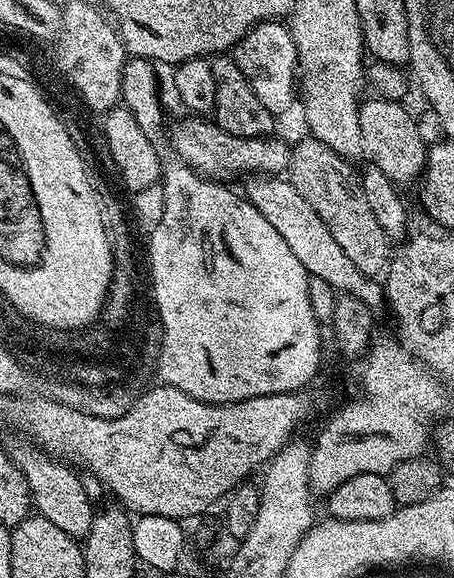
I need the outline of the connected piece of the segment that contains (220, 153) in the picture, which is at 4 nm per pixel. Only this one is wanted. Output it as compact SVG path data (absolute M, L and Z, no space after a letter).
M187 117L179 123L175 132L170 132L169 143L175 146L180 160L195 168L200 175L206 175L216 181L231 181L234 175L247 177L279 177L286 167L292 166L291 147L283 139L264 137L261 139L242 139L225 134L214 122L203 117Z

